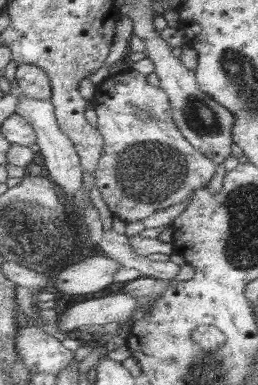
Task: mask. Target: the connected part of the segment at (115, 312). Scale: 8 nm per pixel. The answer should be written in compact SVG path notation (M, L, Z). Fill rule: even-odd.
M118 292L88 298L58 315L54 322L61 333L75 337L82 325L106 325L106 323L126 323L132 320L132 312L138 309L138 299L128 292Z

